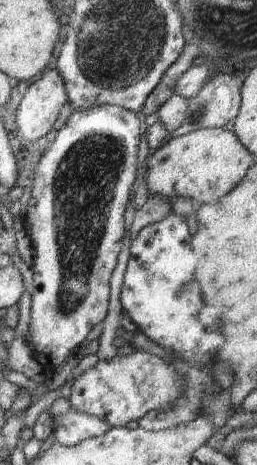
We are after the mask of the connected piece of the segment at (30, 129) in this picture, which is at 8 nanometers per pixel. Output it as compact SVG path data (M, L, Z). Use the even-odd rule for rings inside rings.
M52 69L32 82L16 110L19 137L36 141L53 132L54 122L61 109L68 103L64 80L60 72Z

